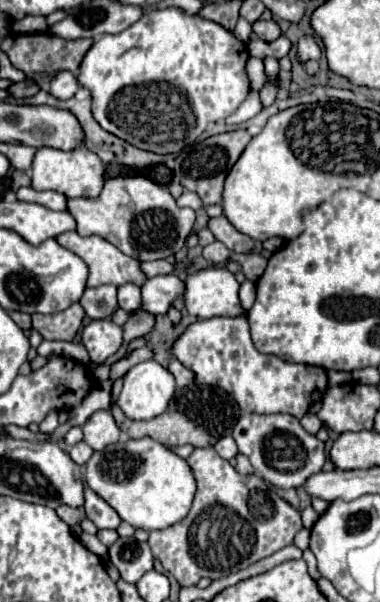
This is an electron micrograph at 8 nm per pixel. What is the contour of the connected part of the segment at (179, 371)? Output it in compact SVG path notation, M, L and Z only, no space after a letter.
M170 359L170 363L168 363L168 367L166 367L172 375L174 375L174 379L176 379L176 387L184 387L184 385L188 385L190 381L192 381L192 371L188 371L178 359Z

